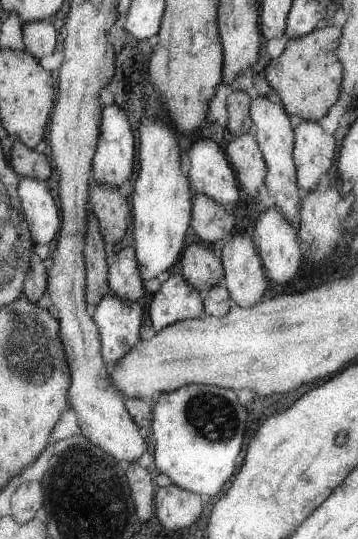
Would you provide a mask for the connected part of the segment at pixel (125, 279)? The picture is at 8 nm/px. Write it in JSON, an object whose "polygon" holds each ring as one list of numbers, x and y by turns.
{"polygon":[[129,245,120,251,116,251,116,255,115,262,109,264,109,274,112,276,108,278,109,286,112,287,114,294,108,294,96,306,95,312,93,312,93,318,96,320,100,330,100,338,102,339,104,362,109,368,115,366,121,358,125,358,125,354,129,354,129,350,133,350,133,346,137,346,141,342,139,340,139,330,141,330,141,324,143,324,143,308,137,304,137,300,145,294,145,290,143,290,143,277,140,274,140,262,135,247]]}

